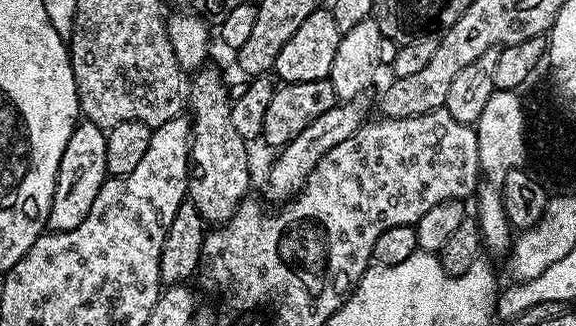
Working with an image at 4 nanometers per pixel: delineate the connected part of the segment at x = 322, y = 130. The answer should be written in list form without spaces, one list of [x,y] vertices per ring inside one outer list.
[[[363,96],[356,97],[350,101],[337,103],[326,111],[326,115],[318,115],[302,135],[298,135],[290,144],[283,146],[276,157],[276,162],[272,165],[272,170],[268,173],[268,197],[275,203],[284,203],[296,196],[308,182],[308,176],[318,167],[322,155],[330,151],[330,147],[338,147],[342,139],[350,139],[360,129],[360,126],[369,120],[368,105]]]

